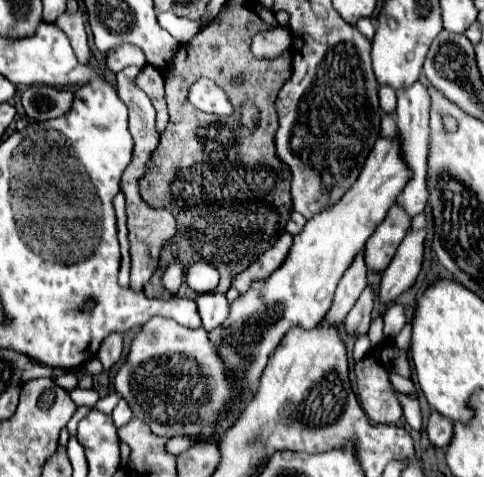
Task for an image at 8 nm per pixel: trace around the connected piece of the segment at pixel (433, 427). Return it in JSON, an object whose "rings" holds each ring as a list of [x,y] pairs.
{"rings":[[[432,411],[430,413],[430,419],[428,419],[428,439],[432,445],[440,447],[440,449],[446,449],[452,441],[452,435],[454,435],[454,427],[452,427],[452,421],[448,421],[446,417],[442,417],[440,413]]]}

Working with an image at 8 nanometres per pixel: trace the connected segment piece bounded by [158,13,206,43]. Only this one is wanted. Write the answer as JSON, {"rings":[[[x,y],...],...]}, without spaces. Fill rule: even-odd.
{"rings":[[[158,13],[158,23],[170,35],[174,35],[176,39],[180,39],[180,43],[184,43],[184,41],[190,41],[200,31],[200,27],[206,21],[190,21],[190,19],[180,19],[180,17],[172,15],[172,13]]]}

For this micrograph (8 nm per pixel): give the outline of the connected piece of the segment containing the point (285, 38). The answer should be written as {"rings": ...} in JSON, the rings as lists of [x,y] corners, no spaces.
{"rings":[[[276,27],[252,38],[252,51],[260,59],[274,59],[292,47],[292,33],[288,27]]]}

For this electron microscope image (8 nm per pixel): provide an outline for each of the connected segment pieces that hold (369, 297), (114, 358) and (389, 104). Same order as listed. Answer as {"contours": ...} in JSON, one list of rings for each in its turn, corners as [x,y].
{"contours":[[[[366,287],[362,291],[362,295],[358,297],[356,305],[350,309],[346,321],[344,321],[344,327],[346,327],[346,333],[352,333],[356,337],[364,335],[370,327],[370,321],[372,321],[372,309],[374,309],[374,301],[376,301],[376,295],[374,295],[374,289],[372,287]]],[[[110,335],[102,343],[102,347],[100,347],[100,351],[98,351],[96,357],[102,361],[104,369],[110,371],[120,361],[120,357],[122,357],[122,337],[120,335]]],[[[388,85],[380,87],[380,107],[386,111],[386,113],[394,113],[396,109],[396,93],[394,89],[388,89]]]]}

